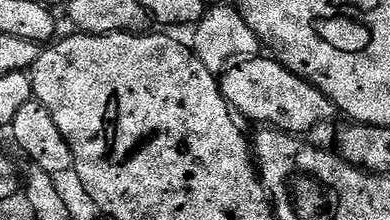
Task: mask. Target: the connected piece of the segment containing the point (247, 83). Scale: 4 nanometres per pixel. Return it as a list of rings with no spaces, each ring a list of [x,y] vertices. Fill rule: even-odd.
[[[274,58],[263,59],[241,62],[221,76],[223,97],[244,121],[256,120],[259,126],[270,126],[284,134],[292,134],[307,132],[337,116],[335,103],[306,76],[296,76]]]

